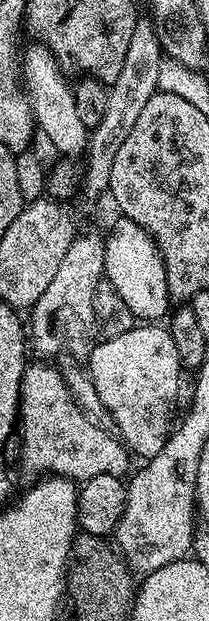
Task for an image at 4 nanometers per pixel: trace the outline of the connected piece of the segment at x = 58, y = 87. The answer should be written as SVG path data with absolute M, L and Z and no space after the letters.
M39 43L32 46L22 57L22 85L26 90L28 101L35 117L35 128L47 132L50 143L54 143L57 154L80 155L88 148L90 130L82 125L77 116L73 86L64 82L65 74L48 48Z

